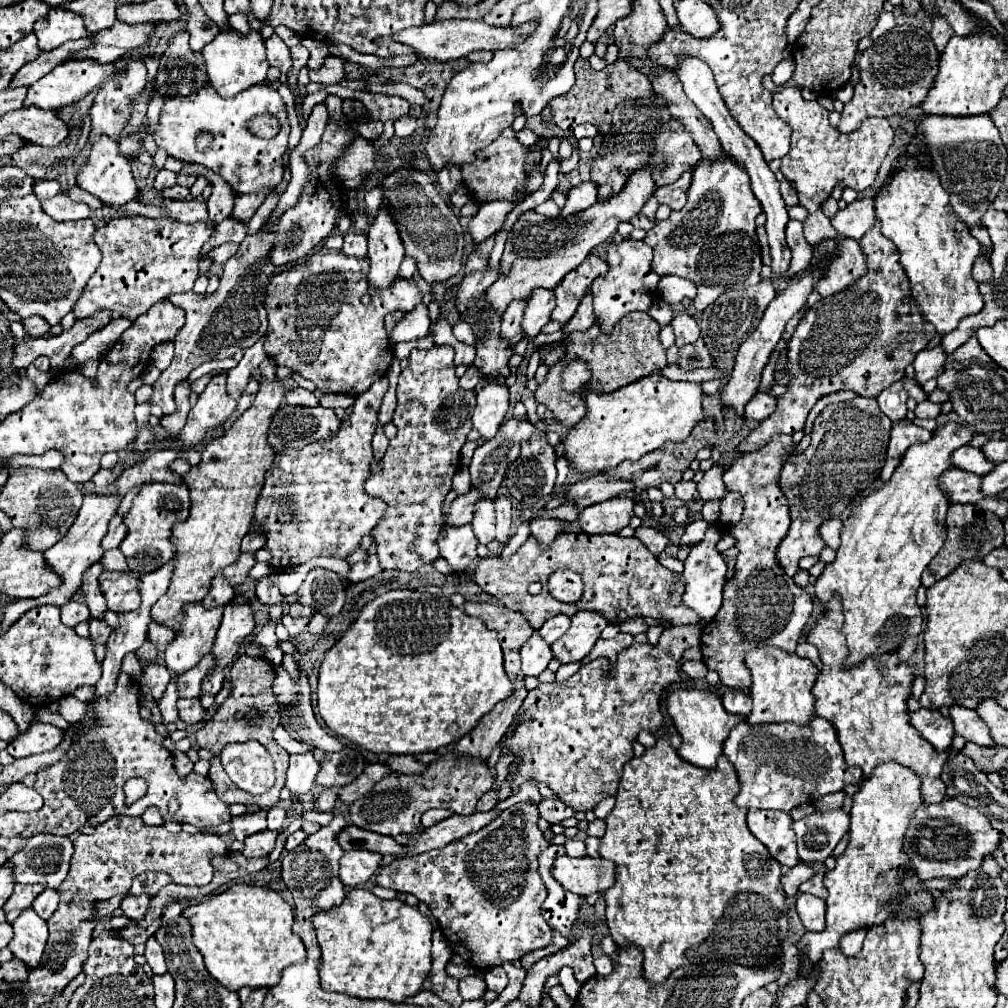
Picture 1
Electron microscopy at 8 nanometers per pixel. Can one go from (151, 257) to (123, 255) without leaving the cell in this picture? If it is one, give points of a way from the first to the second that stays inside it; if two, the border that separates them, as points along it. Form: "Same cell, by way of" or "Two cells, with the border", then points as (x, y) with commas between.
Same cell, by way of (137, 257)

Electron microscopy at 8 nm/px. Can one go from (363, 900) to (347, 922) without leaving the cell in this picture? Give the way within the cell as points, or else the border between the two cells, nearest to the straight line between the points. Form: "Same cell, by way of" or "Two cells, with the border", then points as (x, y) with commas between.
Same cell, by way of (356, 910)

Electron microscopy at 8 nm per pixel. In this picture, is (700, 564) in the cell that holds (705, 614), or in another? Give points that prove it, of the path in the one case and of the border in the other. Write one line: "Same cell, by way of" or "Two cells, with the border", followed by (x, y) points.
Same cell, by way of (700, 589)

